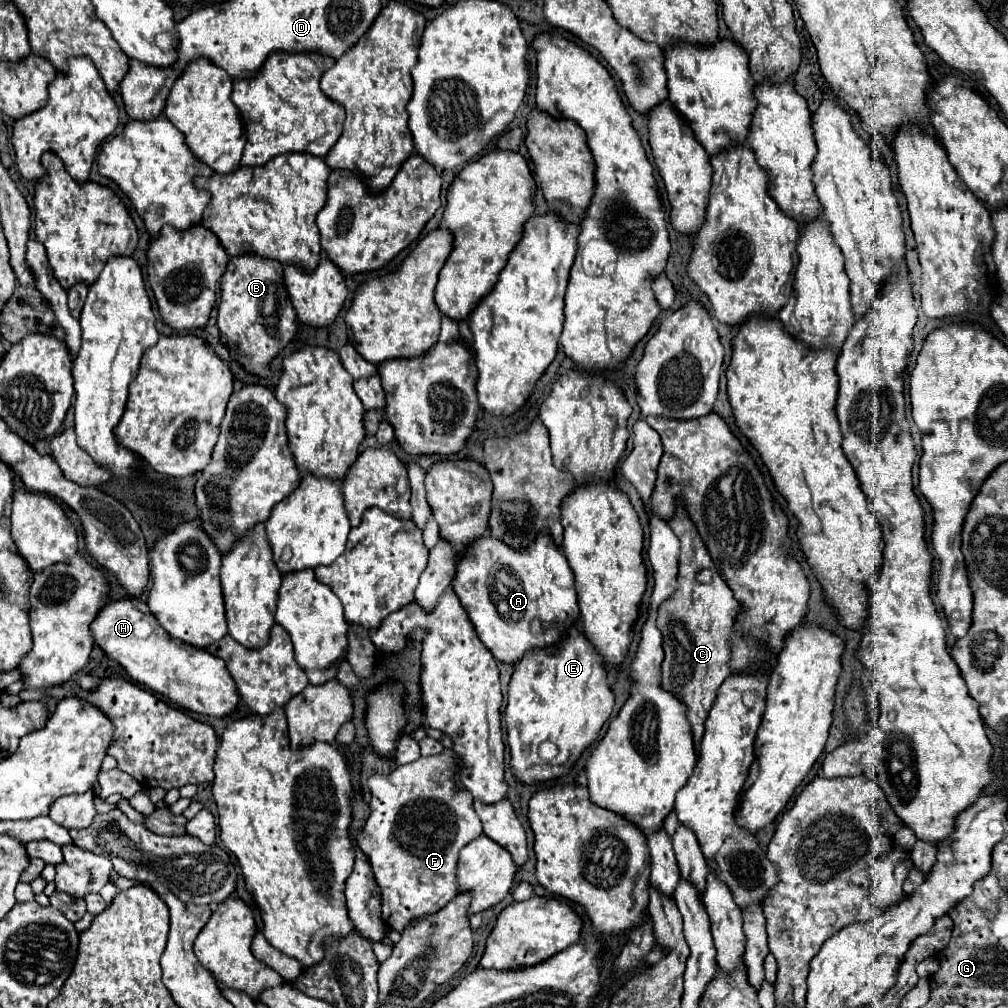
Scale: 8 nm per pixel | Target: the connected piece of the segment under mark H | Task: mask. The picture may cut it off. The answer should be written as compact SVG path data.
M132 599L108 601L90 625L96 645L114 661L118 661L126 673L140 685L168 697L172 703L210 717L230 715L238 703L238 691L224 669L224 661L208 653L186 645L168 633L154 621L152 613L142 613L134 607Z

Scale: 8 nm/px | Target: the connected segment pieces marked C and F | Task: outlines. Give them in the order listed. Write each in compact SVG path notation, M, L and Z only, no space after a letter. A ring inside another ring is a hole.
M676 505L676 513L668 519L668 525L680 539L680 559L676 591L658 609L658 629L664 637L666 653L666 659L662 663L662 685L670 689L670 693L686 701L698 751L698 743L704 735L704 721L712 709L716 691L730 675L728 635L732 625L732 613L736 611L738 601L722 575L718 575L718 569L706 545L702 543L694 521L686 515L684 505ZM702 577L710 579L704 583Z
M450 749L442 755L420 757L418 761L396 767L394 773L372 775L368 779L368 791L372 793L370 817L358 843L362 843L360 847L382 891L382 919L396 931L402 931L418 917L440 911L458 895L458 851L482 833L482 823L472 807L470 791L454 779L456 771L448 767L460 767L460 761Z

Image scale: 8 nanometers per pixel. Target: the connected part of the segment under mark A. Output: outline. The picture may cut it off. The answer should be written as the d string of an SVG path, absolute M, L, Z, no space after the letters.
M488 529L460 553L452 589L474 623L480 641L504 663L516 663L532 647L556 643L560 633L580 617L572 569L546 529L522 549L510 547Z

